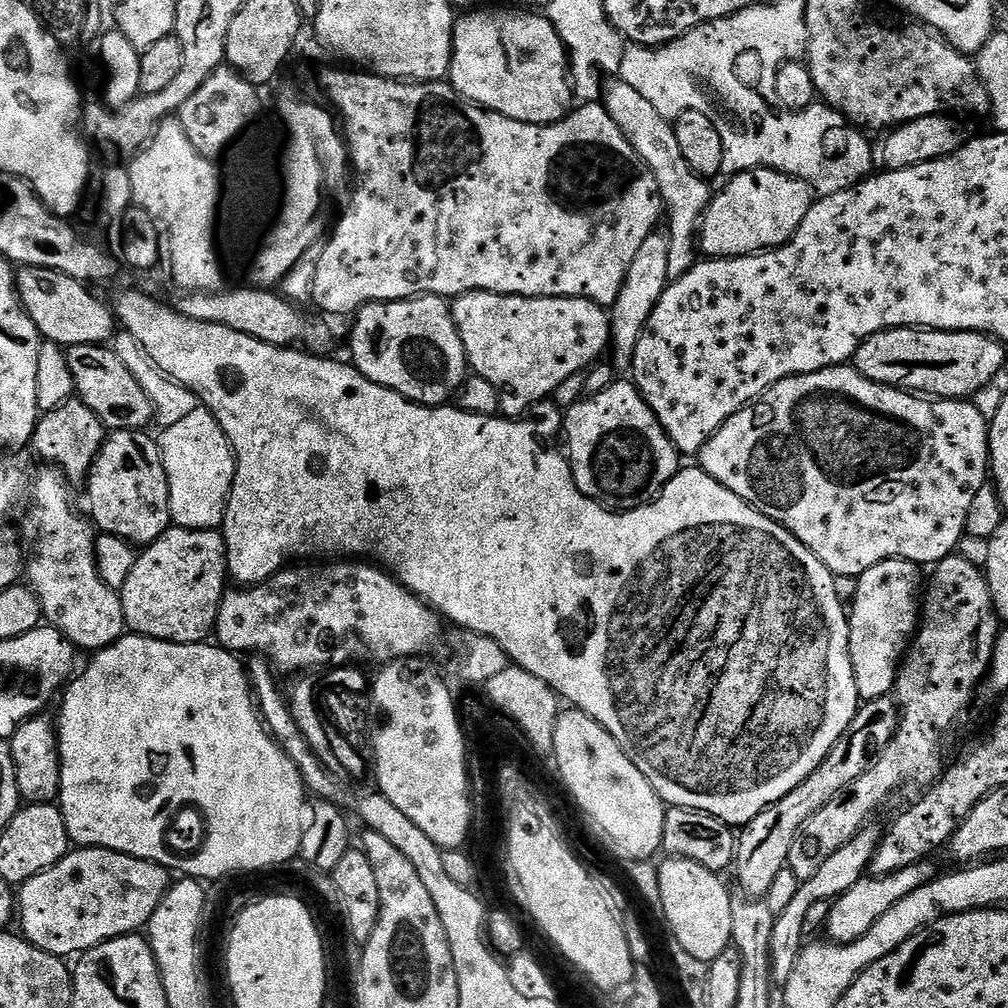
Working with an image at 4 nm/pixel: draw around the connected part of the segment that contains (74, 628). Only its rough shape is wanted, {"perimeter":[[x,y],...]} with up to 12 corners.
{"perimeter":[[41,469],[22,531],[43,619],[77,649],[125,635],[97,529]]}

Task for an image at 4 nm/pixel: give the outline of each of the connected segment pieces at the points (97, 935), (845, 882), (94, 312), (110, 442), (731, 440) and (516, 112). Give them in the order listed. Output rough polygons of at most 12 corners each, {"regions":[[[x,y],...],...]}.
{"regions":[[[69,851],[18,888],[24,939],[61,958],[147,929],[169,869]],[[865,826],[801,883],[770,934],[773,985],[794,974],[806,910],[863,880],[881,829]],[[21,267],[20,303],[44,340],[107,345],[118,321],[81,281]],[[113,431],[86,481],[90,520],[133,546],[172,524],[160,445]],[[791,376],[699,467],[832,575],[935,566],[989,417]],[[547,15],[452,25],[452,87],[518,122],[563,120],[570,57]]]}

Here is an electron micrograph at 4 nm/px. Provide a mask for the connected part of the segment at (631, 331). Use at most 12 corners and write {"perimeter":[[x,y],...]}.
{"perimeter":[[653,232],[630,262],[610,309],[617,371],[634,347],[668,279],[669,244]]}

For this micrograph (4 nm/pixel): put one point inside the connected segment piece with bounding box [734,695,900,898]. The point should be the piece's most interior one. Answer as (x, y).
(764, 848)

